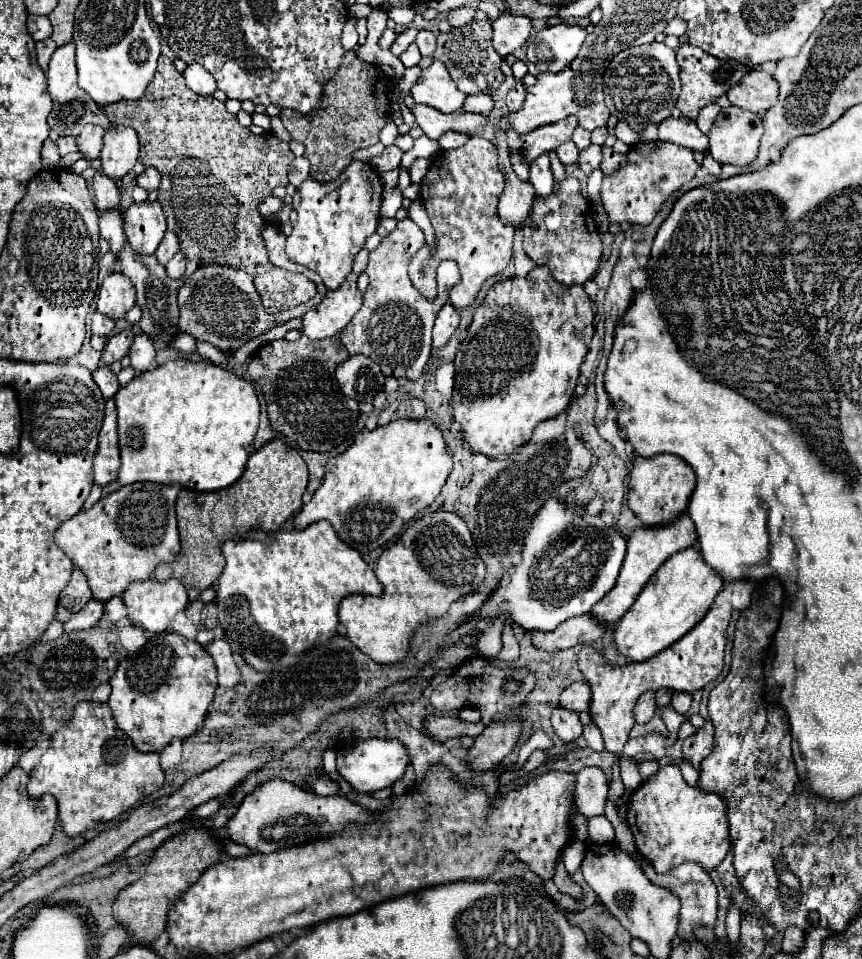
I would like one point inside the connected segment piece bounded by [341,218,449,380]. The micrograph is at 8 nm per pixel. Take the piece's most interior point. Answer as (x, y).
(393, 327)

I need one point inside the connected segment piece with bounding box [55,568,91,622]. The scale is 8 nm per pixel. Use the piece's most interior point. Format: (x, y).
(76, 594)

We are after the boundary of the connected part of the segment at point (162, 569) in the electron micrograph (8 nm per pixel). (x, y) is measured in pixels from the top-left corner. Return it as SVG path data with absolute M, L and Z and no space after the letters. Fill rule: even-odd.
M271 440L255 450L243 476L229 488L215 492L181 490L177 498L177 522L181 536L181 552L175 562L159 564L155 570L157 580L177 578L187 588L189 600L195 600L203 588L215 582L225 566L221 544L223 540L239 539L247 530L275 532L291 514L301 508L301 498L307 488L307 464L299 452L281 440Z

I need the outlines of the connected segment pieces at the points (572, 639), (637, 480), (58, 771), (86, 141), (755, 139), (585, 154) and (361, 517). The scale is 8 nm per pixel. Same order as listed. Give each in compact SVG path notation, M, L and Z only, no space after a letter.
M593 614L577 616L571 620L565 620L559 624L553 632L535 632L533 644L543 650L555 650L555 648L571 648L583 642L593 642L605 634L609 626L601 620L597 620Z
M659 454L653 458L637 456L629 478L627 502L629 508L641 518L645 526L667 524L671 522L671 518L677 518L681 512L687 510L687 502L693 488L695 488L695 472L679 456L673 454Z
M79 702L75 706L73 718L63 724L49 740L49 748L41 756L39 764L31 772L27 792L33 798L43 794L53 794L59 804L59 818L67 836L79 836L99 822L109 822L135 806L141 798L159 790L165 782L165 772L159 766L159 754L139 752L133 742L117 728L111 708L103 702Z
M87 124L81 134L77 136L77 144L79 144L79 152L83 152L85 158L89 160L95 160L101 152L101 146L103 146L103 134L105 130L97 124Z
M727 106L709 132L709 152L719 164L747 166L757 158L761 136L763 124L757 114Z
M591 144L589 148L585 148L585 150L581 152L581 156L579 156L579 168L589 176L595 168L599 168L601 158L603 158L603 154L601 154L601 146Z
M395 420L371 432L363 430L357 434L355 442L343 454L327 460L327 476L323 484L313 494L313 498L307 504L303 504L303 508L295 514L293 526L297 530L303 530L313 522L327 520L343 542L347 542L357 552L367 554L393 540L417 512L425 510L439 496L451 472L451 466L453 462L447 454L445 440L439 428L433 426L429 420Z

